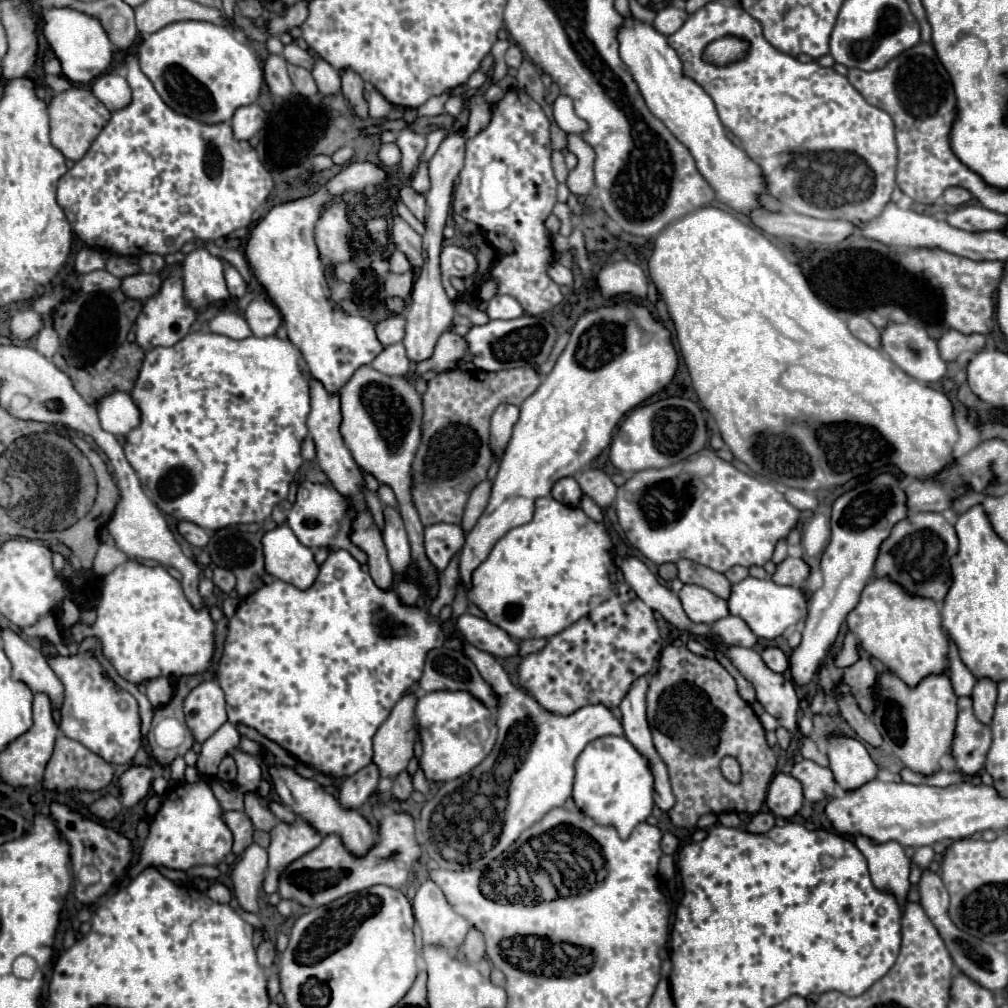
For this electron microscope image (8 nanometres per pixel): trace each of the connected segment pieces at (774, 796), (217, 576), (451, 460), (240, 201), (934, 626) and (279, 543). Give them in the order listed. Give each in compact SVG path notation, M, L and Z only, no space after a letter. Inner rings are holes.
M782 772L772 778L766 804L774 816L792 818L802 808L802 802L804 802L802 786L796 778L792 778L790 774L782 774Z
M214 568L214 576L212 576L212 580L214 580L214 584L222 590L222 592L232 592L234 590L234 586L236 586L236 578L234 578L234 574L230 572L230 570L226 570L226 568Z
M530 366L494 374L454 368L428 380L428 390L422 396L422 442L412 462L412 502L424 526L462 522L472 488L486 480L492 464L492 450L488 446L492 412L500 404L520 406L538 386L540 374Z
M128 54L126 68L132 102L112 114L88 154L58 182L58 204L74 234L94 250L138 258L146 252L166 256L178 252L186 242L218 240L238 228L246 228L254 210L264 204L272 190L272 176L258 160L256 150L248 142L236 140L228 124L208 126L170 110L142 74L136 56Z
M890 578L882 580L870 580L866 588L860 594L858 606L848 614L846 618L848 628L856 638L862 642L864 650L868 650L876 660L884 662L900 680L904 680L908 686L918 686L918 682L930 674L942 674L948 670L948 638L942 632L942 618L940 618L940 608L934 600L918 598L906 594L896 582Z
M278 526L262 538L266 572L282 582L288 582L300 590L308 590L316 576L318 564L310 548L302 546L288 526Z

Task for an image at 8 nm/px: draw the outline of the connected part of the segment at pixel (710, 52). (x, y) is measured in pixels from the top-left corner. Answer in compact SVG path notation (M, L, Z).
M728 34L724 38L718 38L710 42L704 50L704 60L714 66L728 66L732 62L738 62L746 56L750 44L734 34Z

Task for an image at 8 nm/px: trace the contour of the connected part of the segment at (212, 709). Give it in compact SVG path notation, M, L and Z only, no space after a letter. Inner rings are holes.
M214 680L196 686L184 700L186 724L196 742L206 742L226 720L224 692Z

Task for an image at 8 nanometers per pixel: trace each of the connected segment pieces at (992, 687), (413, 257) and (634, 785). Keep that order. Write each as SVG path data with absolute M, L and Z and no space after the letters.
M982 678L976 682L974 692L972 692L972 700L974 700L974 714L976 718L990 726L992 716L994 716L994 706L996 706L996 698L998 698L998 690L996 684L988 678Z
M398 216L392 218L390 222L390 232L392 232L392 244L396 250L404 252L414 268L422 268L422 238Z
M602 736L602 738L592 740L584 748L584 752L578 756L574 768L576 768L576 778L574 778L572 798L574 798L576 808L582 810L594 822L598 822L602 826L616 828L620 838L628 838L630 832L652 814L654 778L652 778L652 772L650 772L650 764L624 736Z

